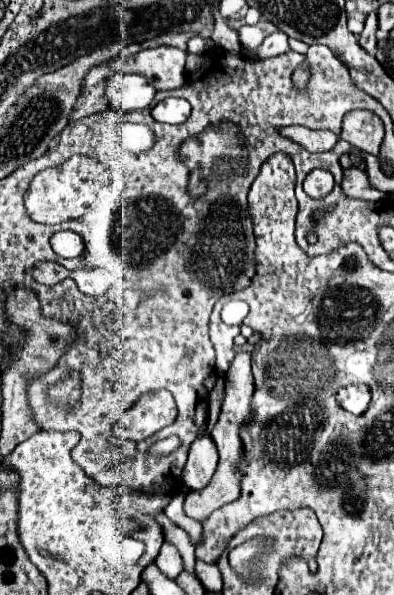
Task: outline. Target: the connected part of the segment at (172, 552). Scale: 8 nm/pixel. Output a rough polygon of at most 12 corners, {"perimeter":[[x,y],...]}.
{"perimeter":[[164,543],[156,563],[176,579],[184,571],[178,549]]}

